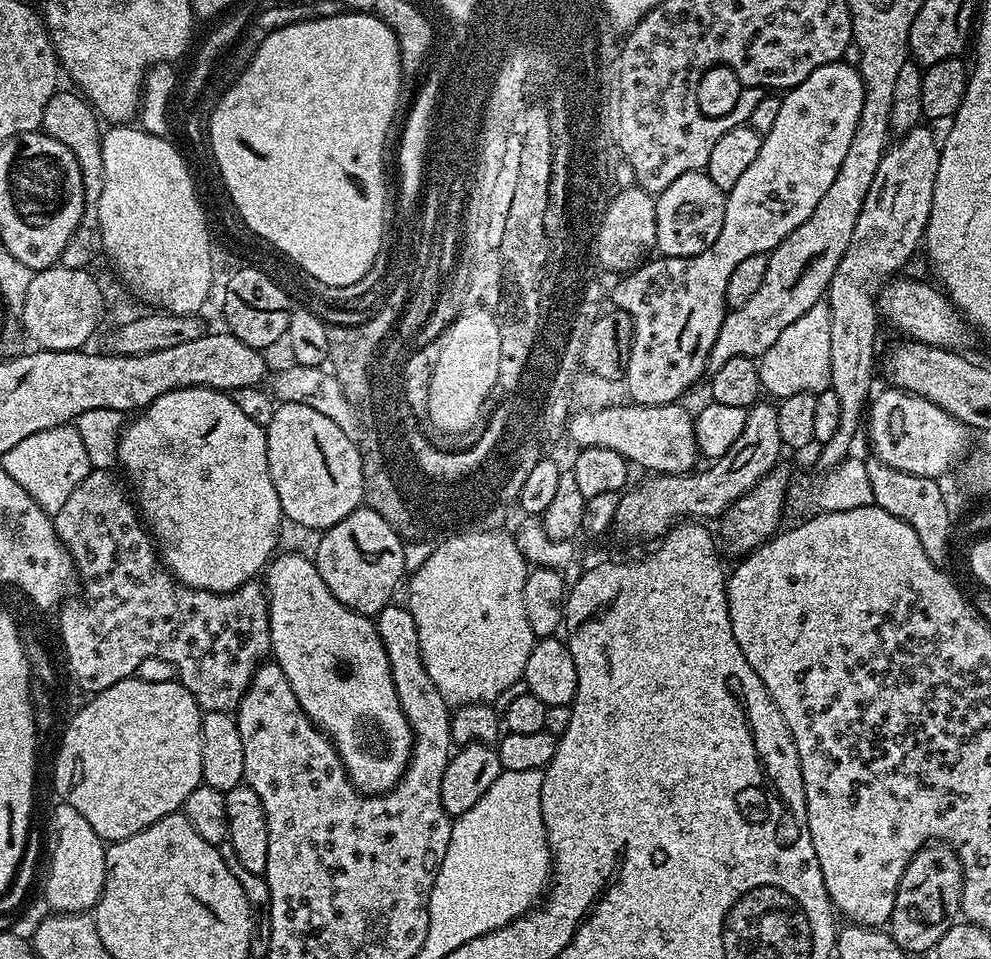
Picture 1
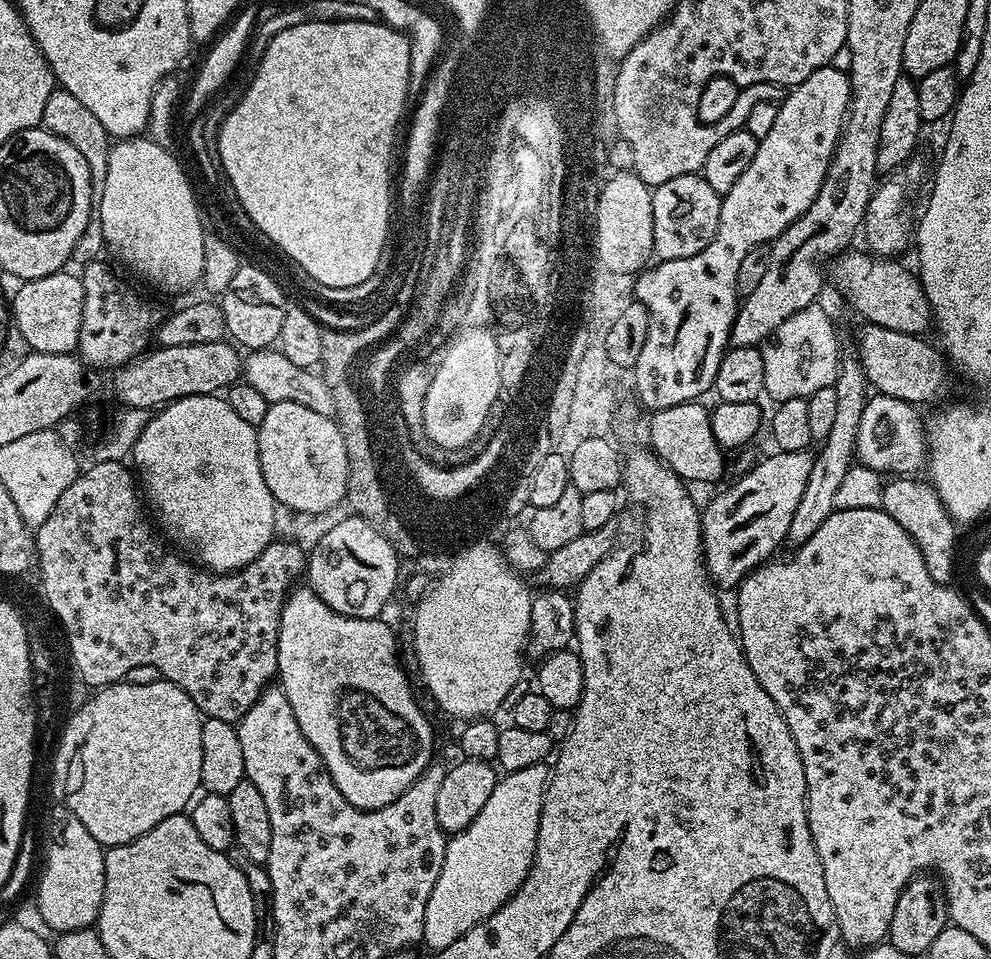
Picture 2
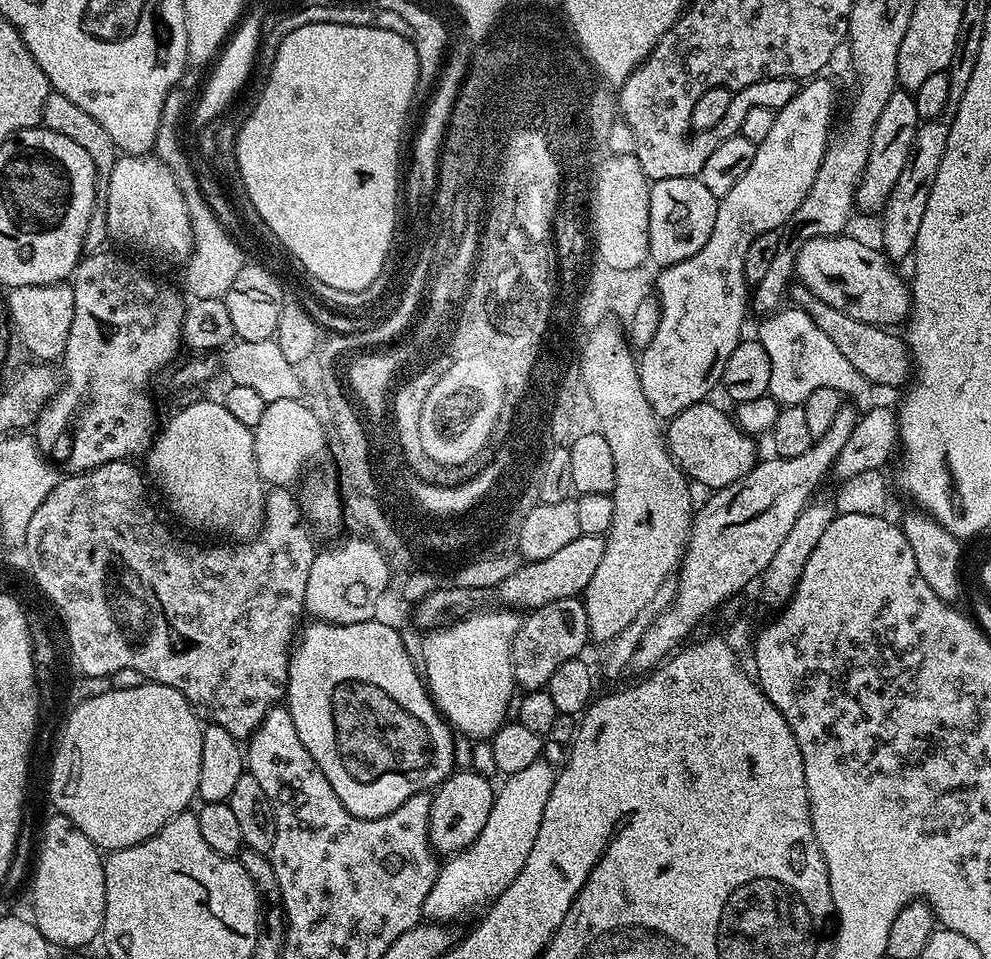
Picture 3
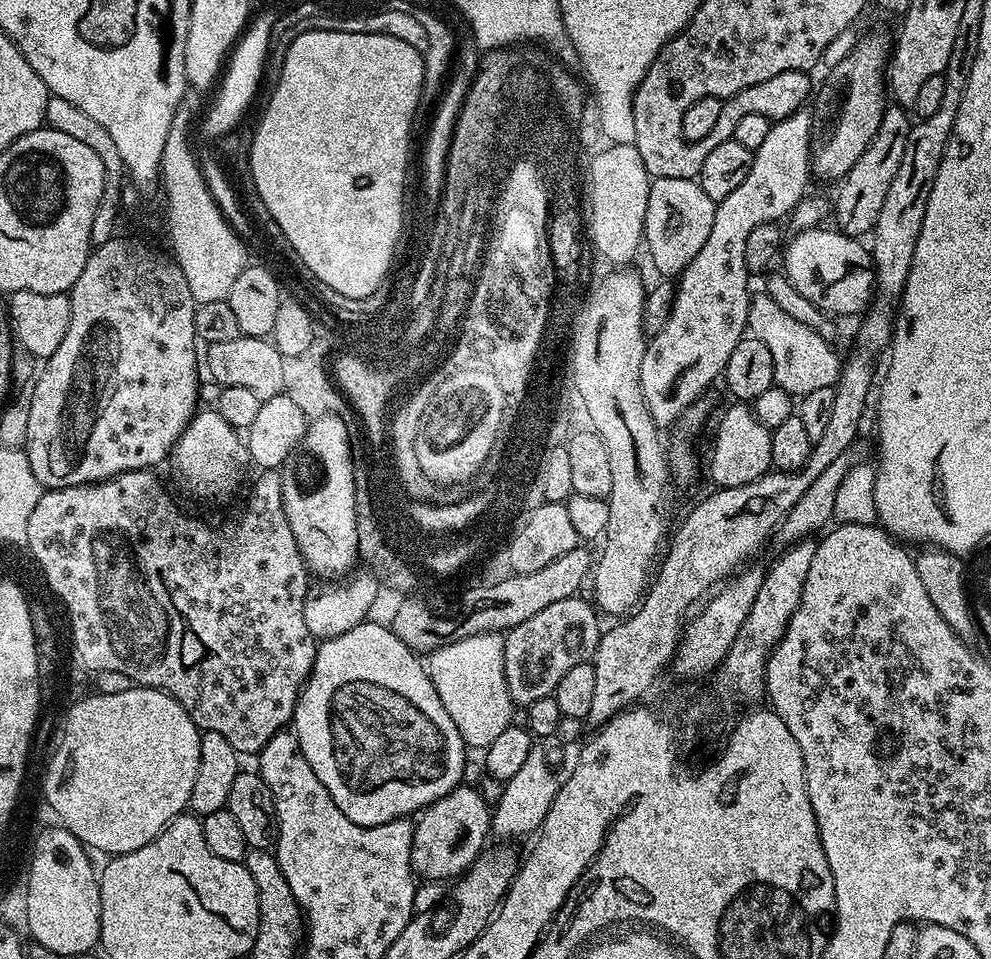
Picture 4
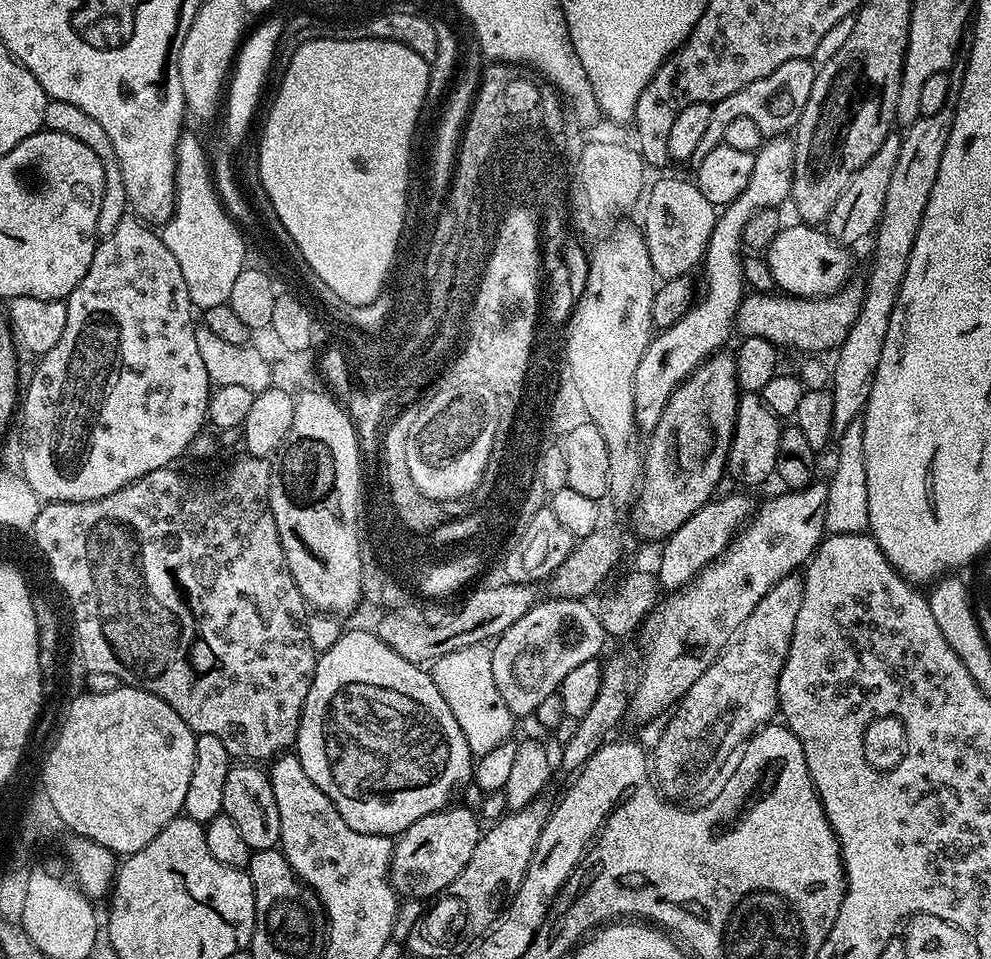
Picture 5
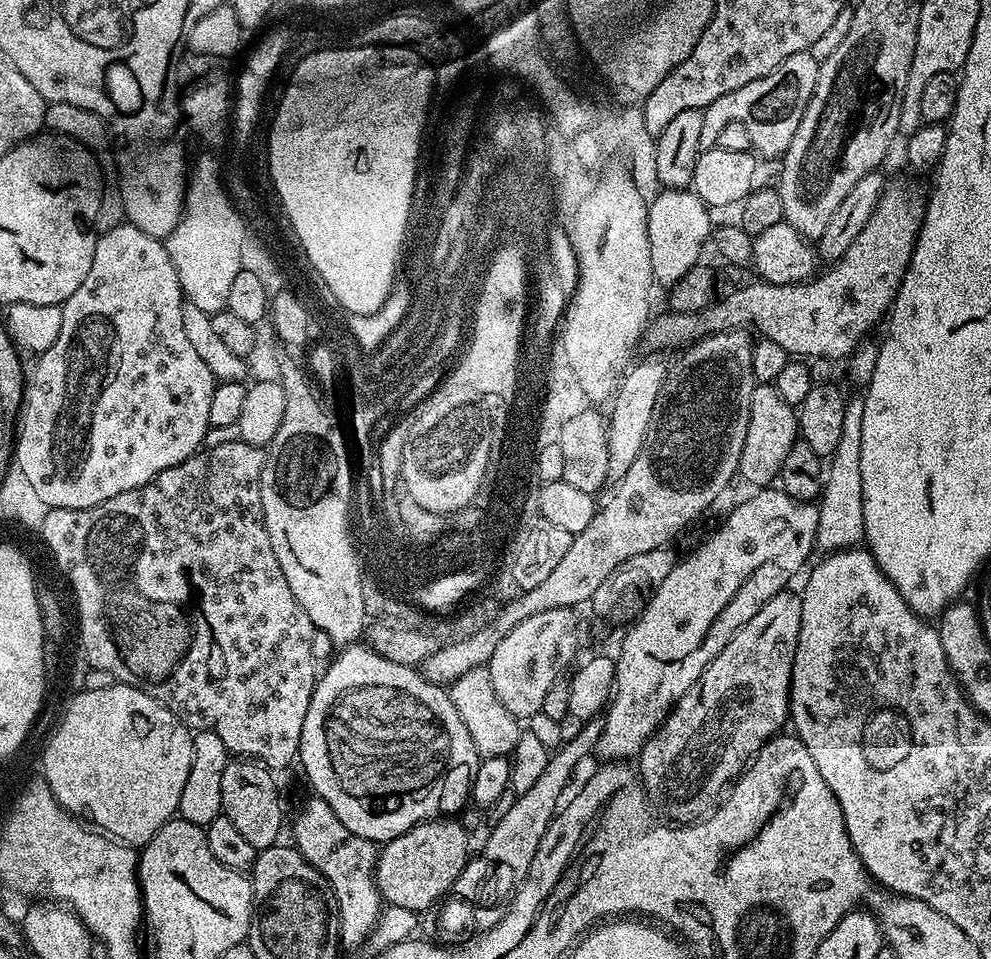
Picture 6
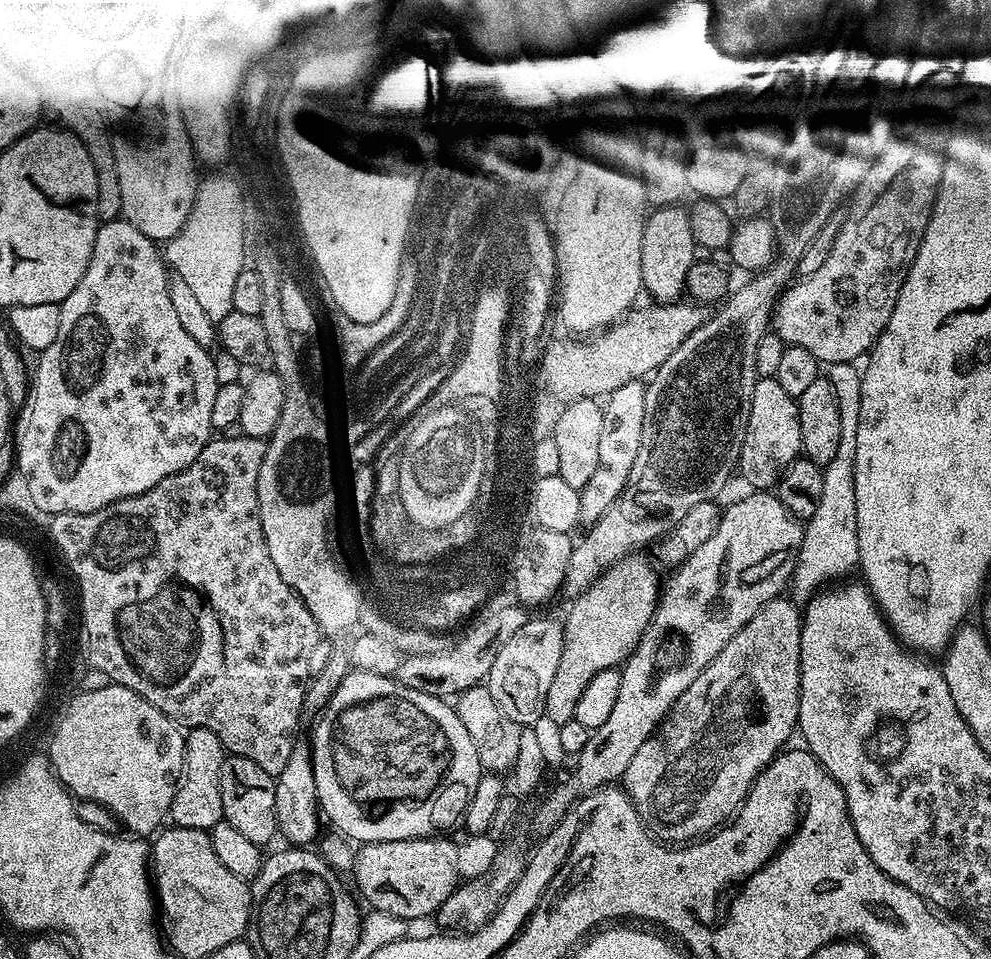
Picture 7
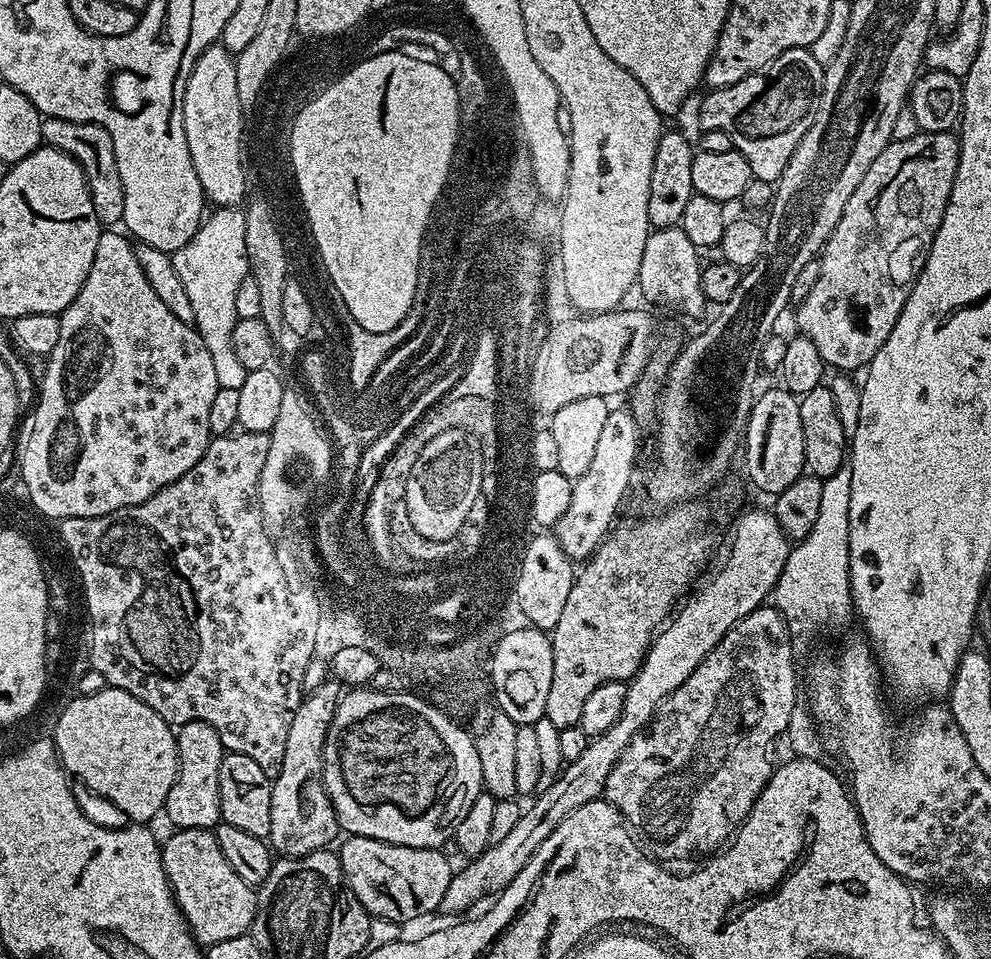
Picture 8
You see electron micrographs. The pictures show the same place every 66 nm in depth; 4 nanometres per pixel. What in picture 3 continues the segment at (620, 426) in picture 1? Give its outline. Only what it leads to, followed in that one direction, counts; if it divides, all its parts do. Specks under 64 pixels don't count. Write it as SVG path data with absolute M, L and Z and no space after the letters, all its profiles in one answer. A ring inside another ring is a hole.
M701 402L682 410L666 424L668 452L685 476L705 484L708 490L737 484L758 463L757 441L747 436L731 415L709 402Z

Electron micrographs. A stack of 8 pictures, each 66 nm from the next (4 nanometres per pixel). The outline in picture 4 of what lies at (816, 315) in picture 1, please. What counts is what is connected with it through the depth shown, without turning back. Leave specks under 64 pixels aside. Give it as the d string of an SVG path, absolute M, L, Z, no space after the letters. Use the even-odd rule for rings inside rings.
M763 292L751 297L748 305L749 333L765 342L773 355L775 385L788 395L801 396L812 390L833 387L840 376L842 362L831 349L831 343L815 334L802 322L795 321L773 299Z

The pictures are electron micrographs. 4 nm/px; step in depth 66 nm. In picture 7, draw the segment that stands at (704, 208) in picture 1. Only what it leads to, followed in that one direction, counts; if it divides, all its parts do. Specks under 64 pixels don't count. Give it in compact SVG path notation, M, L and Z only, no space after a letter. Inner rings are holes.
M680 206L659 208L644 222L642 238L642 282L643 291L649 292L658 304L675 304L685 295L686 276L690 266L698 259L698 245L692 233L692 217Z

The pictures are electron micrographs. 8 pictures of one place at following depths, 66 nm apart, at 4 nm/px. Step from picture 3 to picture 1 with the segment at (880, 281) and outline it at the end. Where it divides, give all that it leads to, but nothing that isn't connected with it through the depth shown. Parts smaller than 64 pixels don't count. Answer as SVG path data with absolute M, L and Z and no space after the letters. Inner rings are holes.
M900 278L889 279L878 293L879 315L883 319L885 316L901 332L901 337L939 348L963 349L963 344L968 340L970 325L947 295L932 282L923 284L920 280L896 279Z

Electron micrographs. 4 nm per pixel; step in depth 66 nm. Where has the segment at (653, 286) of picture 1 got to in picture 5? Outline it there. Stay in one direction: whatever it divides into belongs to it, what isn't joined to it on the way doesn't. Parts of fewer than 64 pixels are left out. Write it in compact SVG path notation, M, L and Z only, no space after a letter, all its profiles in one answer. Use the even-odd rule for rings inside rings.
M772 138L760 145L756 152L754 174L746 182L746 190L734 198L734 202L723 205L716 217L716 225L708 248L704 252L704 300L697 299L686 314L674 326L653 335L648 343L642 362L634 374L634 414L639 431L651 434L666 410L666 402L677 384L688 379L688 375L709 356L715 356L725 347L728 335L734 332L736 309L746 295L746 281L742 263L742 241L746 222L760 208L779 209L780 203L792 195L792 171L794 170L793 141L788 138Z

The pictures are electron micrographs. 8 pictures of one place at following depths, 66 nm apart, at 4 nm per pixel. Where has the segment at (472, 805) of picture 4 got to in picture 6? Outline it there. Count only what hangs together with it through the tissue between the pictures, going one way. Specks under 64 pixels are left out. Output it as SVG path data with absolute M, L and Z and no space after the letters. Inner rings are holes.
M456 818L428 820L387 841L376 857L376 889L385 905L417 914L447 896L470 859L468 832Z

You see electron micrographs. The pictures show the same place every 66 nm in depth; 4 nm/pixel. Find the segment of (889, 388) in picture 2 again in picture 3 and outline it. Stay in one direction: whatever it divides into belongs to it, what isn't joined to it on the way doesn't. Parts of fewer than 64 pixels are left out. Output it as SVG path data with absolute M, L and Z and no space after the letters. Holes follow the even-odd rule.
M799 282L789 284L787 299L791 307L805 311L815 325L830 338L830 341L838 346L838 350L850 362L854 370L860 372L866 379L872 380L873 384L899 389L909 379L913 371L912 358L908 354L907 343L901 337L899 340L892 333L895 331L879 324L858 322L842 314L842 310L834 310L834 306L826 306L822 298L818 298L806 285Z

